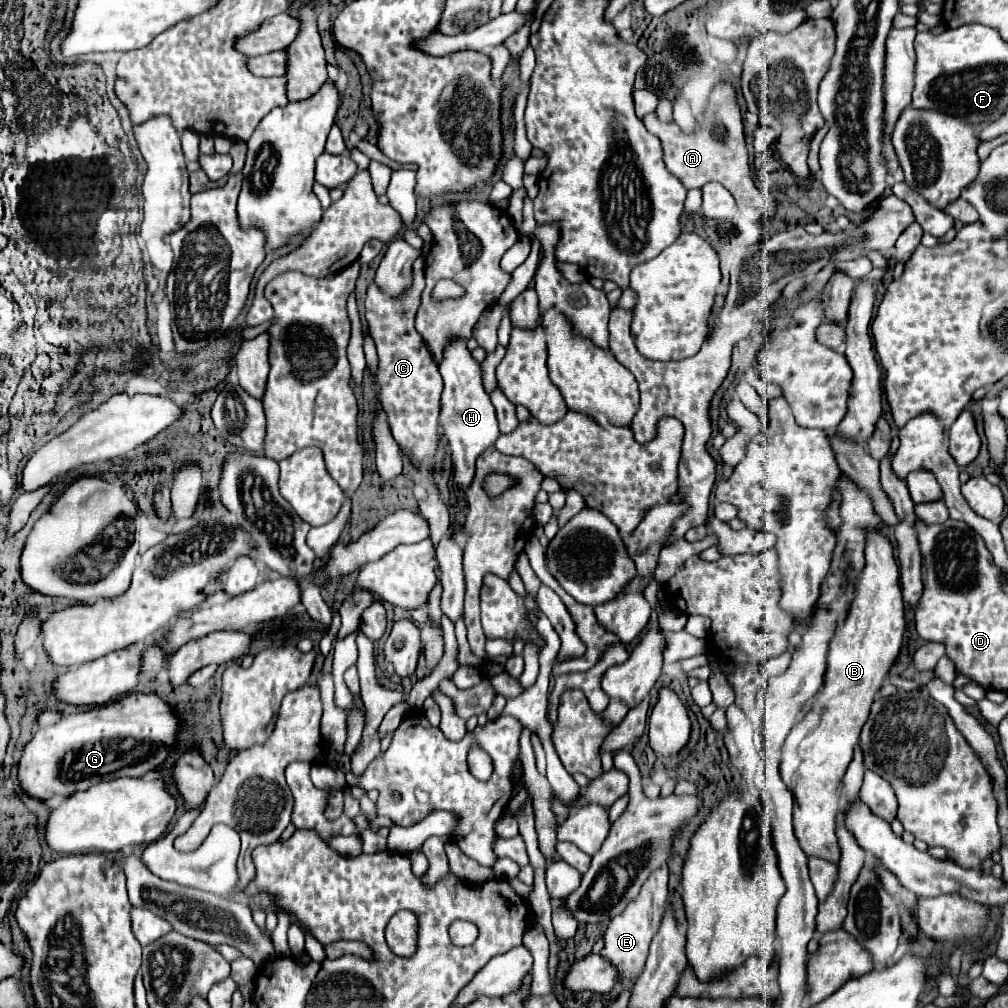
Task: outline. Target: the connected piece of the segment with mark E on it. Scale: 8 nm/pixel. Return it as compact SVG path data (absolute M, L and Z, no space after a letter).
M664 864L662 868L652 872L650 878L642 884L638 898L634 898L634 902L630 902L622 914L612 918L612 922L604 934L606 946L602 950L602 956L608 958L614 966L618 966L622 978L634 978L636 974L640 974L644 970L648 946L658 930L660 918L664 912L664 904L666 904L666 896L668 896L668 866Z

